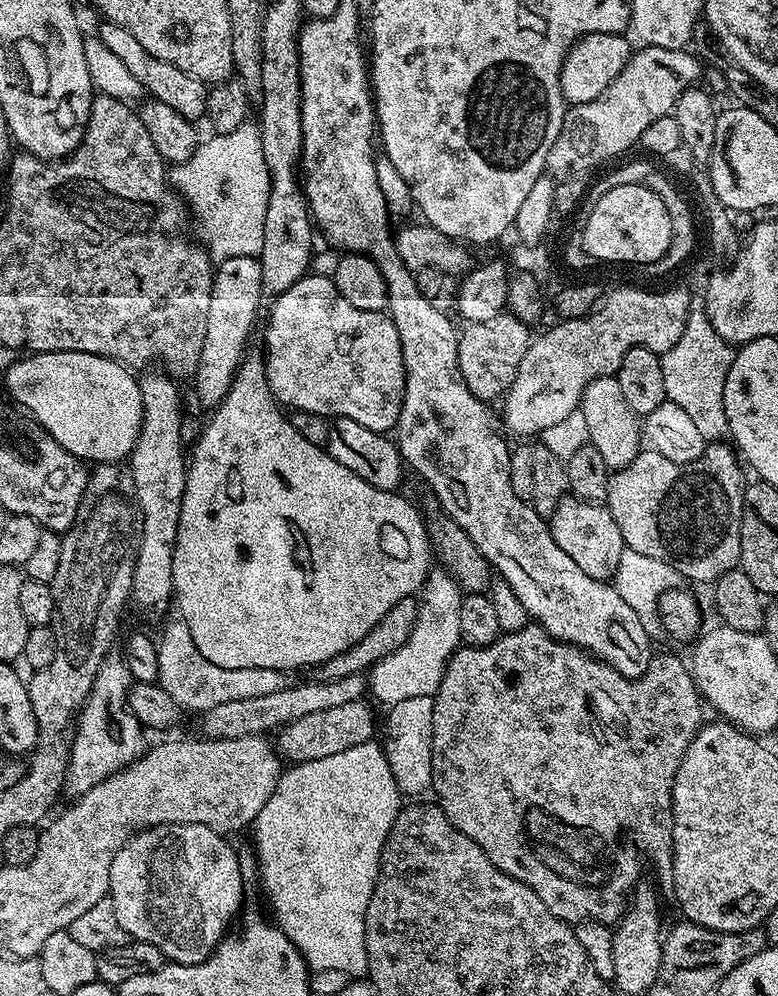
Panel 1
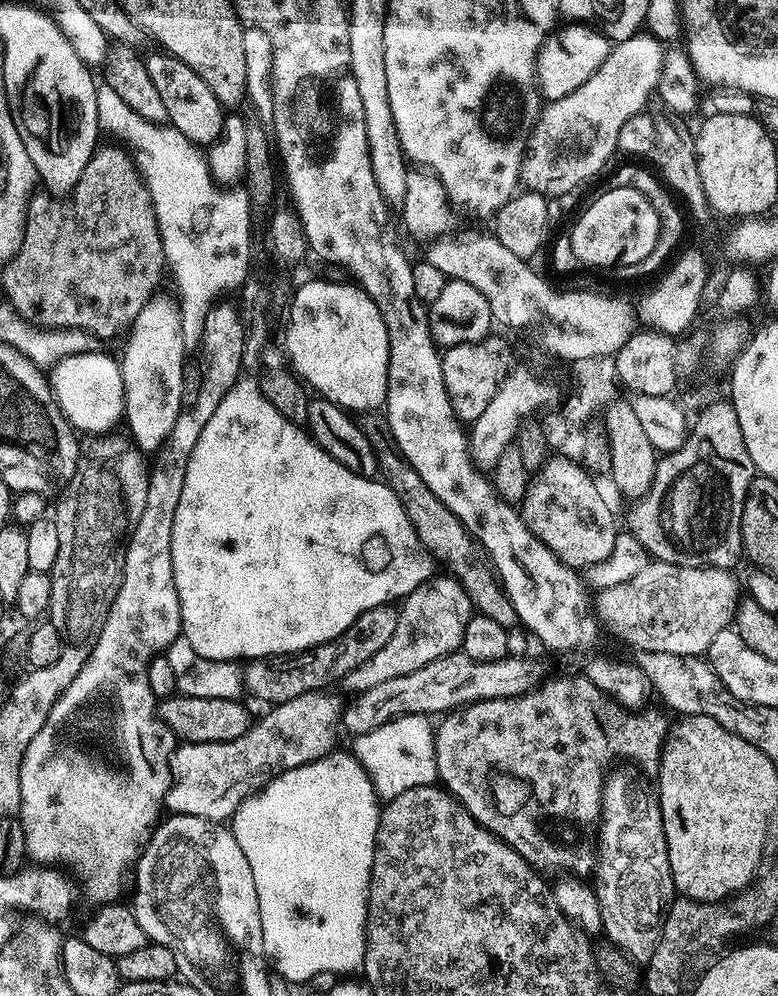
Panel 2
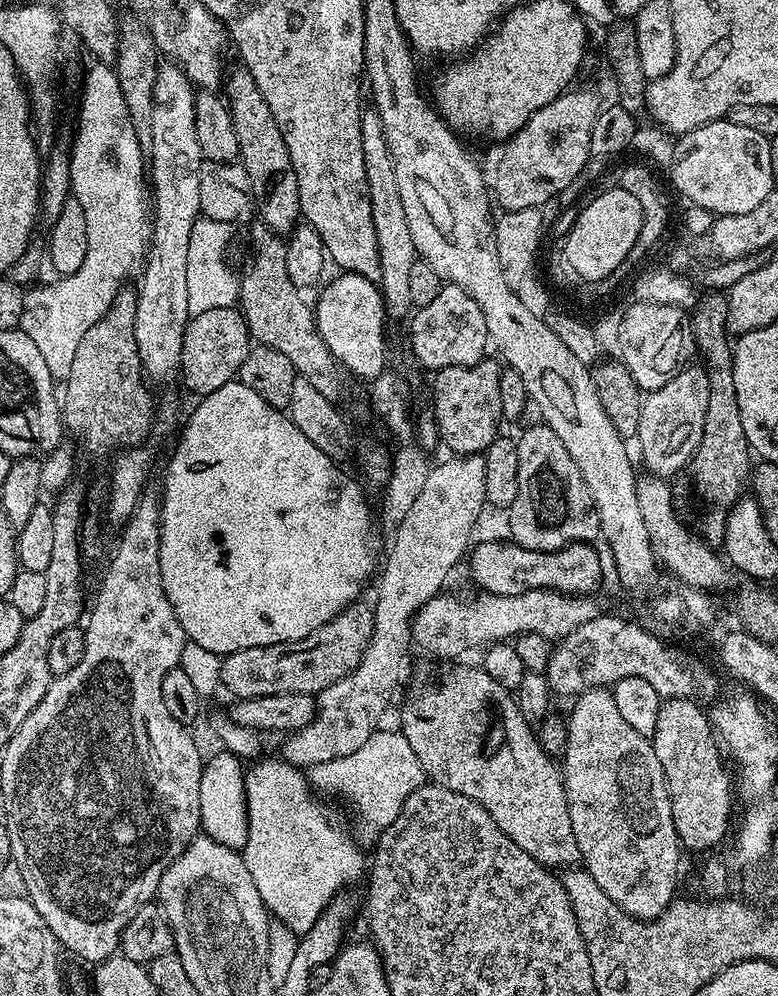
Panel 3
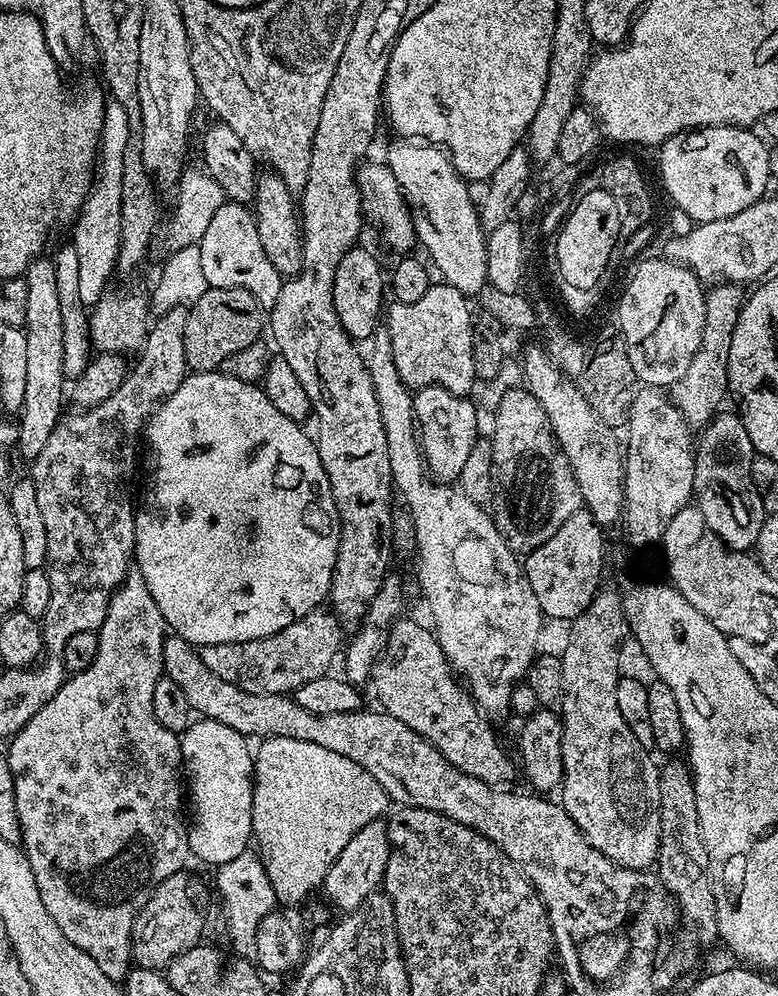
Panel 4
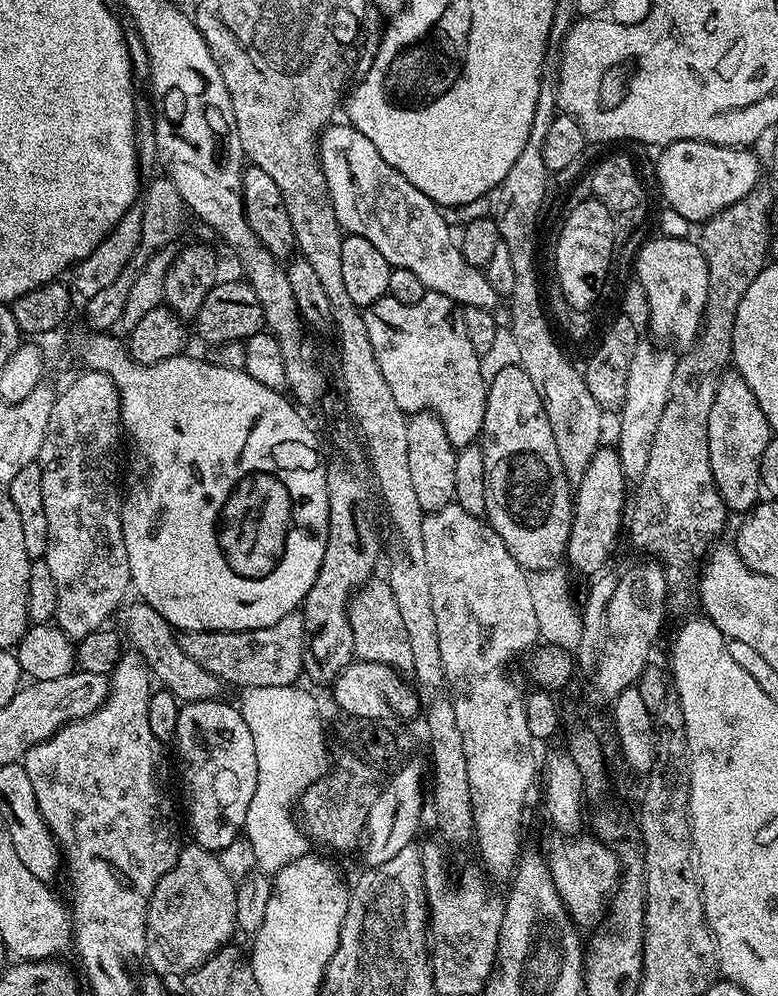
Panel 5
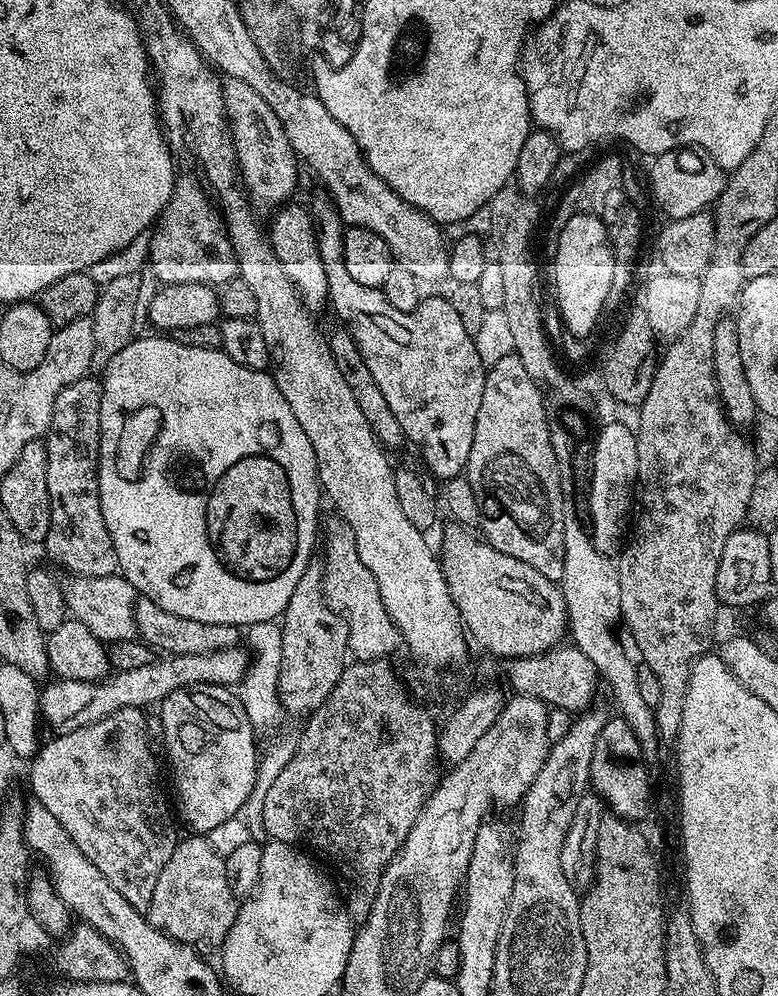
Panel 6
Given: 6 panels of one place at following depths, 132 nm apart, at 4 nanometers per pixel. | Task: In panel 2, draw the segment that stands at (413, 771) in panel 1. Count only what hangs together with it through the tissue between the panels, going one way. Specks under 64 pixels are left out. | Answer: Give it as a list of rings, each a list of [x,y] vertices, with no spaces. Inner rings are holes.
[[[406,714],[364,733],[354,739],[352,752],[365,768],[376,794],[387,802],[414,786],[437,781],[435,729],[431,719],[423,714]]]

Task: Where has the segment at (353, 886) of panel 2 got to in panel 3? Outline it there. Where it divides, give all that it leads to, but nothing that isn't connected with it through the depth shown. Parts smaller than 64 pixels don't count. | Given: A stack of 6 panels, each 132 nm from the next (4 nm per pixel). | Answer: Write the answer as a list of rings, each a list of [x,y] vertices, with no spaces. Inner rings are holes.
[[[266,758],[254,763],[252,767],[249,765],[244,775],[244,791],[248,838],[242,855],[246,868],[269,913],[294,933],[303,934],[313,927],[319,915],[335,899],[332,897],[354,881],[363,866],[365,869],[361,847],[352,841],[349,831],[343,833],[337,828],[329,810],[314,798],[316,796],[307,777],[295,765],[282,758]]]

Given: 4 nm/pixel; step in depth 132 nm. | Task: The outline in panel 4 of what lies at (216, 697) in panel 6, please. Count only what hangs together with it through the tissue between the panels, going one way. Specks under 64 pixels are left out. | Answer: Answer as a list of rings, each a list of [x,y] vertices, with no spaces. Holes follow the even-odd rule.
[[[196,718],[189,723],[188,727],[183,732],[179,733],[180,737],[180,758],[182,761],[183,771],[186,773],[186,792],[192,795],[192,820],[188,824],[188,851],[193,857],[197,856],[204,864],[217,866],[222,863],[230,862],[232,858],[249,851],[250,841],[253,839],[252,824],[251,824],[251,802],[253,788],[253,749],[248,749],[249,741],[238,730],[230,730],[230,726],[222,726],[222,722],[214,722],[213,720],[205,720]]]

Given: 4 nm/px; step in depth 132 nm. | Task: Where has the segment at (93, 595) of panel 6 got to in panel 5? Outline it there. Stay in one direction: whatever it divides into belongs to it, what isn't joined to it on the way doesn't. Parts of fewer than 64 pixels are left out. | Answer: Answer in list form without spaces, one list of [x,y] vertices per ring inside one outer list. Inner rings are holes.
[[[143,602],[135,603],[125,603],[119,609],[118,617],[120,616],[121,624],[119,627],[127,641],[129,638],[132,642],[131,647],[139,652],[145,664],[148,665],[149,673],[155,679],[157,676],[164,683],[161,685],[167,691],[174,693],[176,699],[181,702],[217,699],[221,695],[222,681],[214,674],[210,674],[210,670],[202,670],[202,666],[198,666],[198,662],[194,662],[194,658],[190,658],[186,650],[182,650],[177,633],[172,625],[166,622],[166,618],[158,614],[158,610]]]

